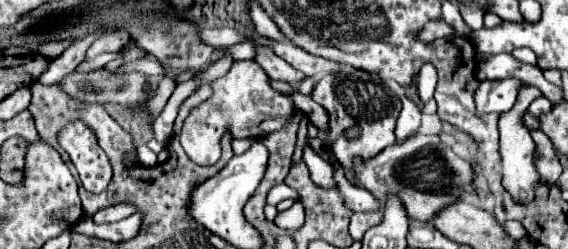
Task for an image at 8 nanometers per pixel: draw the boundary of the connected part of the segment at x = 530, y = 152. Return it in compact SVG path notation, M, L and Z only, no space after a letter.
M528 87L526 91L518 93L516 105L506 111L504 115L500 115L500 155L502 155L502 185L506 187L506 191L514 197L514 201L518 203L528 203L534 195L534 183L540 179L538 171L534 169L532 157L534 157L535 143L526 127L522 123L522 113L528 109L528 105L542 97L542 91L538 87Z

